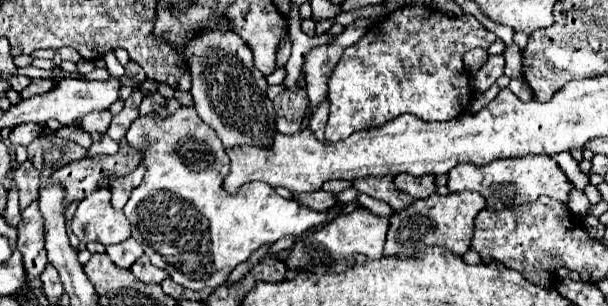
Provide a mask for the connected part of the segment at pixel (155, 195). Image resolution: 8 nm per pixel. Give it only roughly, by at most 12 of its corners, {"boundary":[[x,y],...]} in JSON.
{"boundary":[[193,106],[139,116],[123,208],[151,264],[221,286],[327,220],[231,164]]}

